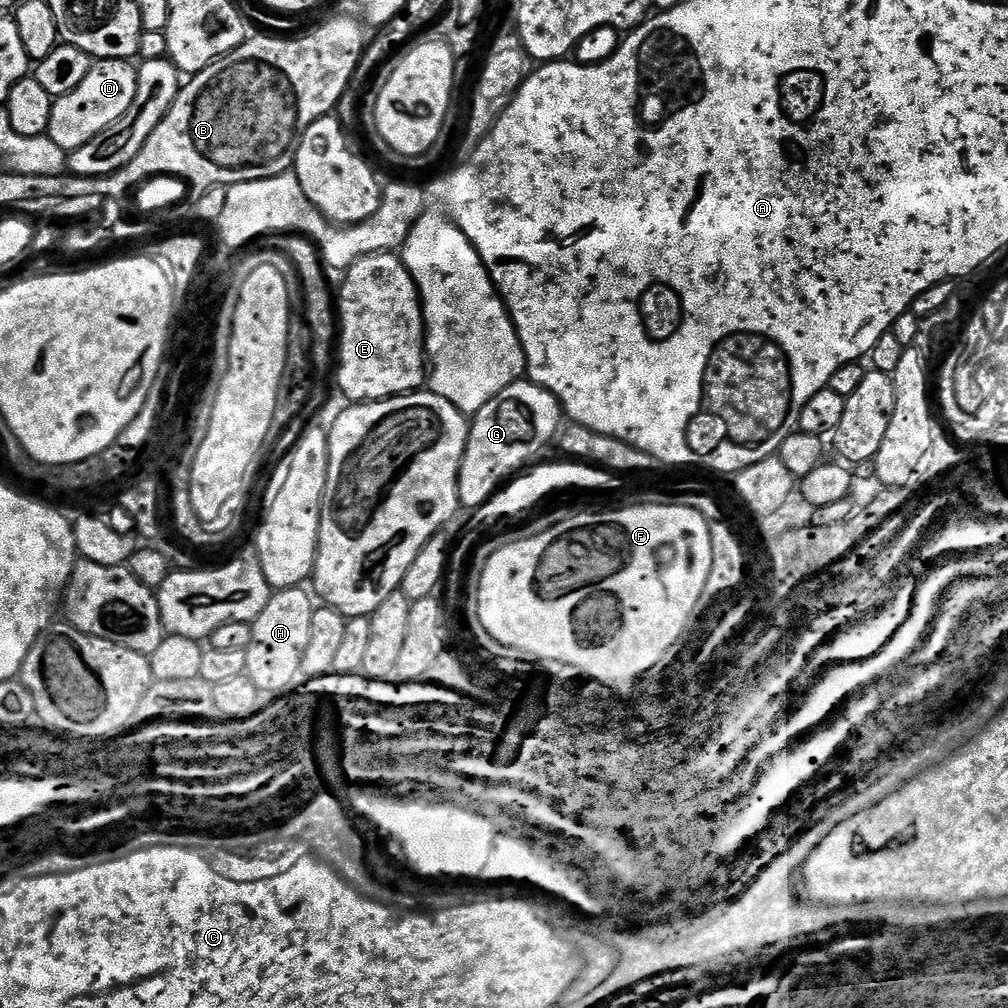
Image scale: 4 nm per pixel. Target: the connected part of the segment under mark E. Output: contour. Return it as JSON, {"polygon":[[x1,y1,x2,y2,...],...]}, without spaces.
{"polygon":[[379,252,370,254,354,262,343,273,344,285,338,288,338,363,335,365,336,384,352,402,366,400,388,400,391,396,404,396,407,392,423,389,426,384,426,353,424,350,424,307,420,305,420,292,416,289,414,278,396,252]]}

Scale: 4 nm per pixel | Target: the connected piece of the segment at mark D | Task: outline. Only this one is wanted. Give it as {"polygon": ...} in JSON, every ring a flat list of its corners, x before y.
{"polygon":[[98,60,95,61,81,82,70,94,55,97,50,110,50,126,47,136,64,152,78,150,78,146,86,146,90,138,98,138,102,130,114,126,130,106,134,106,134,98,138,94,138,68,132,60]]}

